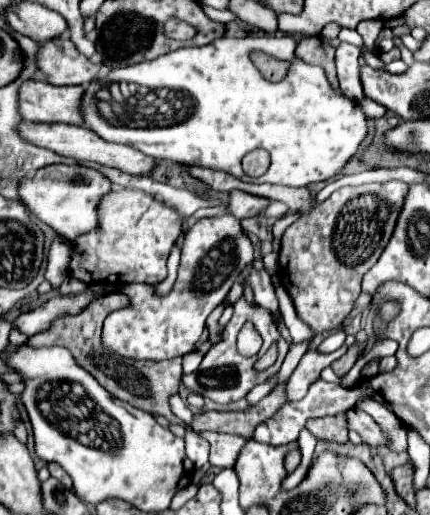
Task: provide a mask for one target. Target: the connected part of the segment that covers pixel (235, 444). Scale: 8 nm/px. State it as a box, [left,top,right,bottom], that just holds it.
[200,433,248,467]

